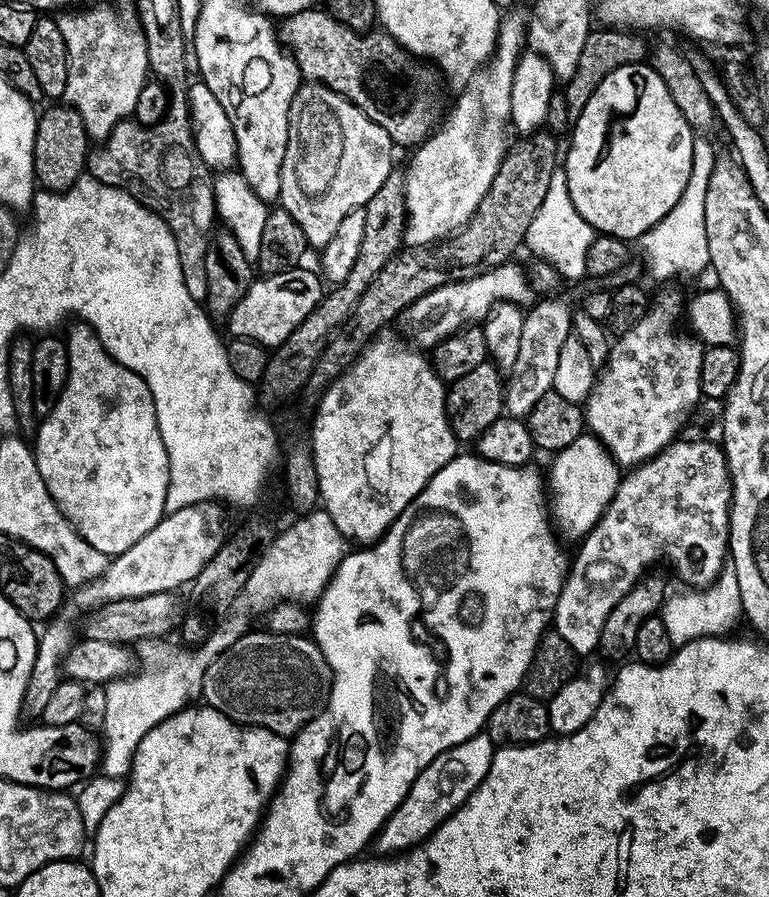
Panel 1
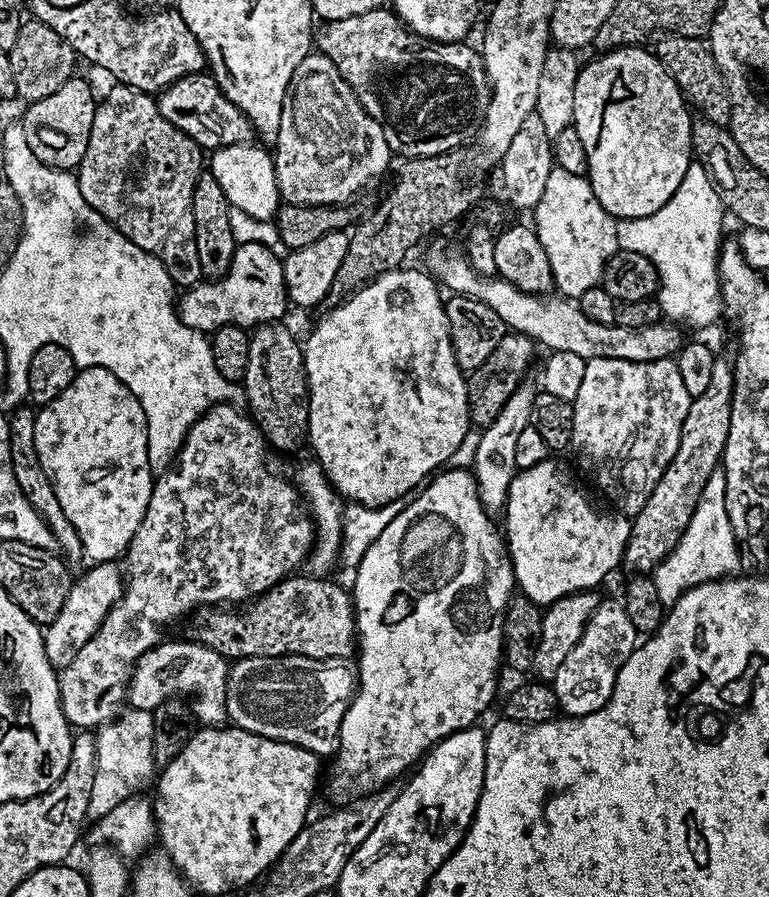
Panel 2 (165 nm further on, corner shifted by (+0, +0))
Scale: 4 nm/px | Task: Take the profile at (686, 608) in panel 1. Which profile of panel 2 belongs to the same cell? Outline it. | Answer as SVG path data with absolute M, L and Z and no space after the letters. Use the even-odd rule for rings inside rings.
M718 470L710 474L690 518L690 526L686 526L678 546L674 546L672 553L654 570L658 598L662 598L665 606L671 606L680 595L694 586L737 575L741 571L739 551L741 549L726 514L726 478L723 471Z

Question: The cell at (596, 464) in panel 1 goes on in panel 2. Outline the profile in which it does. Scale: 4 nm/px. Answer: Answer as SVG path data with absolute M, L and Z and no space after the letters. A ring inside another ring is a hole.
M555 458L516 472L509 484L508 498L502 511L502 535L506 541L506 555L512 560L516 587L523 599L531 600L537 606L547 606L573 592L596 590L616 567L621 567L632 520L623 512L604 508L599 508L588 497L587 490Z

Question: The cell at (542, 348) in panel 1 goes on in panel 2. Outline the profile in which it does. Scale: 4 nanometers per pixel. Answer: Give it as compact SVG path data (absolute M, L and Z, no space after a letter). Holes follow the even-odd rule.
M525 378L515 388L494 422L481 431L481 437L474 450L472 473L476 479L476 492L479 494L480 504L491 516L499 515L503 511L509 484L518 470L515 463L515 447L518 446L519 435L531 425L534 398L538 391L537 383L531 380Z

